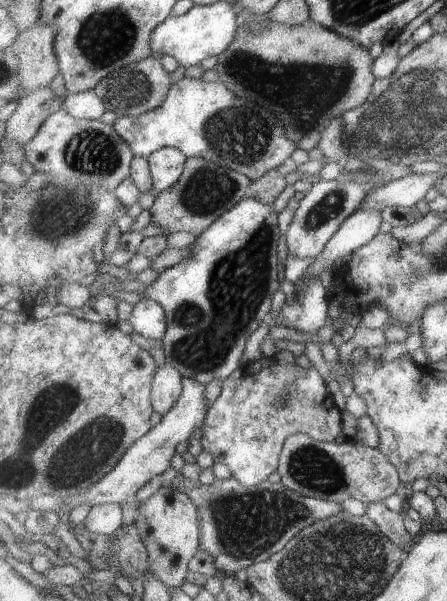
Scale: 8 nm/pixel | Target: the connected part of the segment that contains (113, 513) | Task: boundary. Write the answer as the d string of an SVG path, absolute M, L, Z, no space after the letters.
M109 502L107 504L95 505L86 516L85 526L93 534L110 536L119 530L123 524L123 503Z

